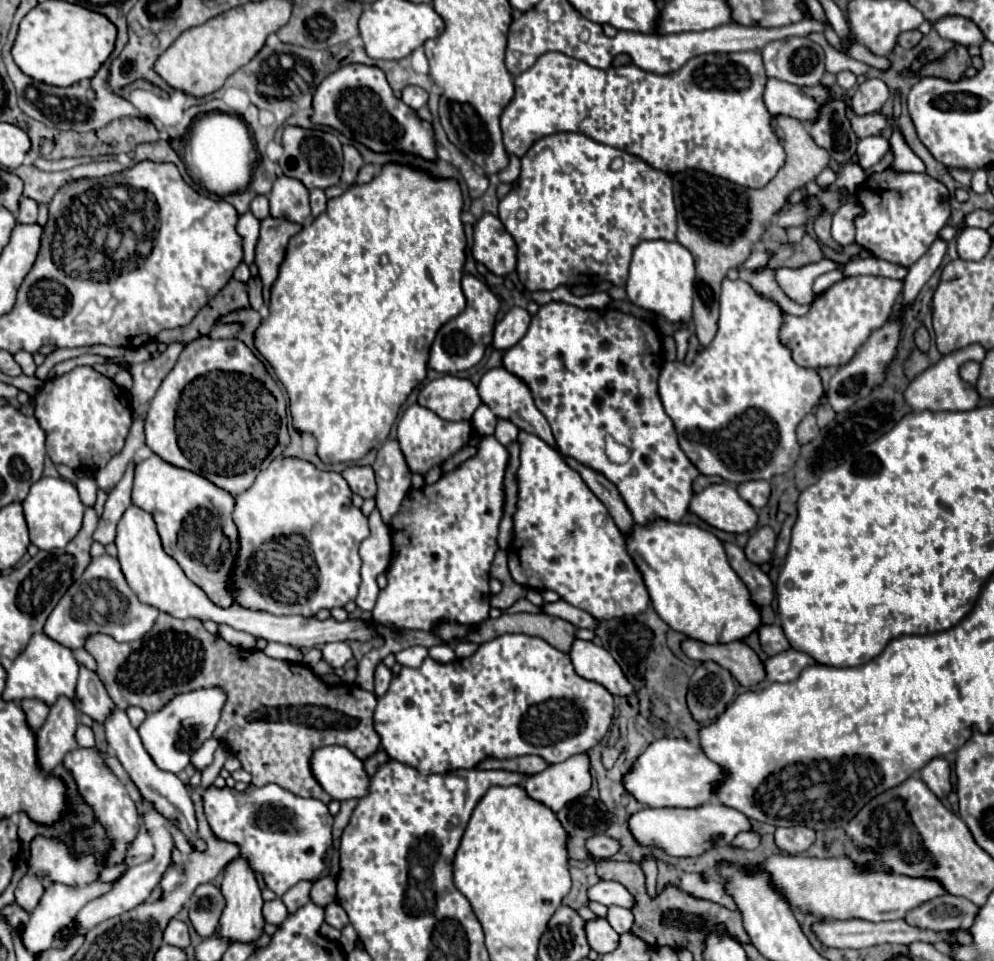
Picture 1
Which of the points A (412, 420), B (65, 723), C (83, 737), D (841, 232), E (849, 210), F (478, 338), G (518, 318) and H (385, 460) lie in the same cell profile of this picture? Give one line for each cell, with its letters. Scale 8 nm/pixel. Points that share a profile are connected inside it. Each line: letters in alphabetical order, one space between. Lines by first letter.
A
B
C
D E
F
G
H

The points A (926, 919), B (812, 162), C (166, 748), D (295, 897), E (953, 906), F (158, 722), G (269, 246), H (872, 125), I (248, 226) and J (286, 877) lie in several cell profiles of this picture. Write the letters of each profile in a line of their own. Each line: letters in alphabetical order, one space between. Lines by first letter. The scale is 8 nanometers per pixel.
A E
B
C F
D
G
H
I
J

